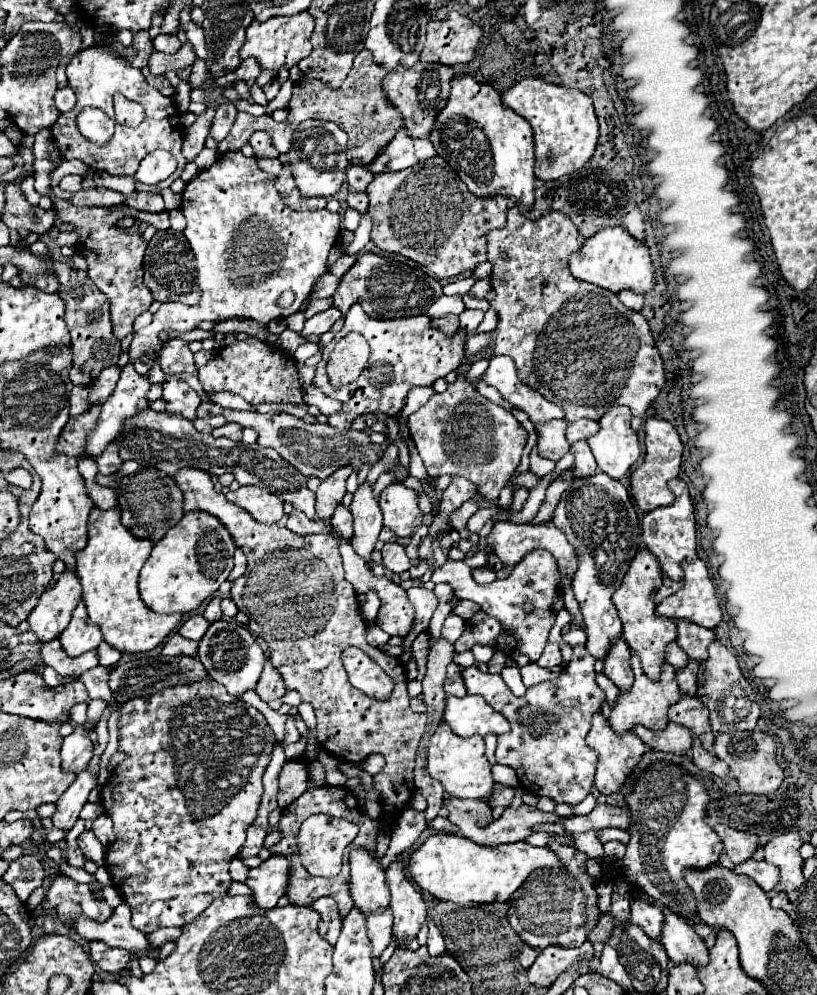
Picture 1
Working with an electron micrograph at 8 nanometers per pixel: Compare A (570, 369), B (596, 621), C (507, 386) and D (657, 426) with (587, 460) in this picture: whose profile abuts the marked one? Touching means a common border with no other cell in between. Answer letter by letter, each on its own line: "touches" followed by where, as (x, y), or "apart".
A: apart
B: touches (586, 476)
C: apart
D: apart

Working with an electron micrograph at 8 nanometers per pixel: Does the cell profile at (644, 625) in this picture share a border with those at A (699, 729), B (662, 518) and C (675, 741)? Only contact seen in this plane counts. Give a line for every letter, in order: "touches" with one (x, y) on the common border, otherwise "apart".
A: apart
B: touches (655, 558)
C: apart

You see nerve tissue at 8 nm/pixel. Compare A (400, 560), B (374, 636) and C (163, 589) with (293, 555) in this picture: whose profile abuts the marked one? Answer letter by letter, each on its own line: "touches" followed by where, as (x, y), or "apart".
A: apart
B: touches (368, 641)
C: touches (219, 520)

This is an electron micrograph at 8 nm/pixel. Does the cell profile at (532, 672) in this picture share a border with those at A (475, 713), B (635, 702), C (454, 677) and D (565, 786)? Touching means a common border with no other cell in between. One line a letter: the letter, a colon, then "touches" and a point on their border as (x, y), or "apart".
A: apart
B: apart
C: apart
D: touches (546, 680)

